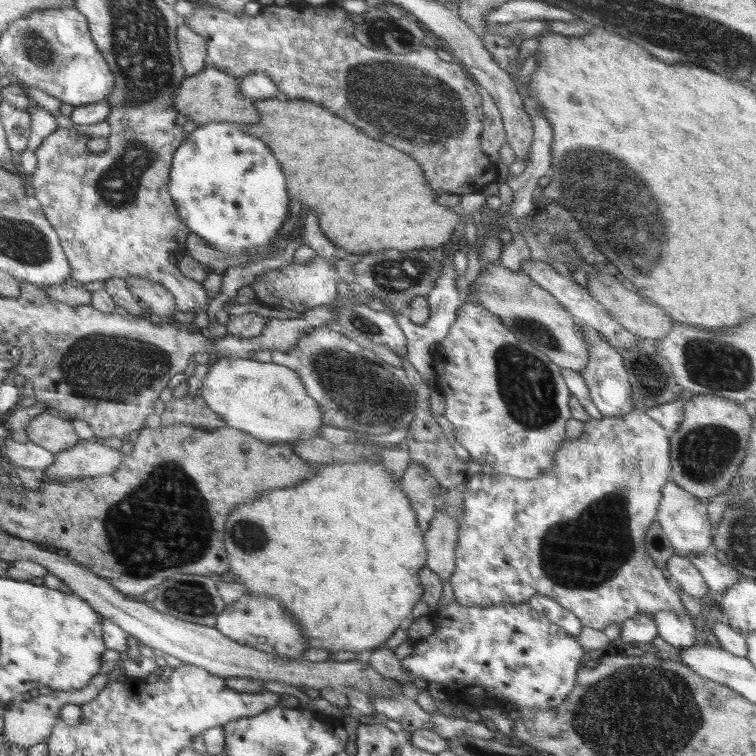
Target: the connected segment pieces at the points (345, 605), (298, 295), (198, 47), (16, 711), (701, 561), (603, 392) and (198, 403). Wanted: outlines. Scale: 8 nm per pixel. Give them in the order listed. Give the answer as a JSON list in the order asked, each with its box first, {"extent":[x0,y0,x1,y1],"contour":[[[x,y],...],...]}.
[{"extent":[224,460,428,654],"contour":[[[358,460],[358,462],[318,465],[314,478],[308,478],[308,480],[300,482],[298,486],[266,492],[256,502],[240,504],[228,516],[226,528],[224,528],[224,548],[228,552],[228,564],[230,564],[228,571],[236,576],[238,583],[244,584],[247,590],[250,590],[252,596],[274,598],[280,604],[280,608],[284,608],[300,624],[300,628],[306,636],[306,642],[311,648],[320,648],[334,653],[353,652],[358,654],[371,649],[376,650],[383,646],[399,627],[408,622],[412,608],[421,600],[423,588],[418,574],[420,569],[426,566],[426,557],[428,557],[424,544],[424,533],[420,530],[410,502],[402,490],[402,480],[396,480],[392,474],[388,474],[381,462]]]},{"extent":[251,249,356,313],"contour":[[[338,249],[338,253],[334,256],[334,261],[326,260],[319,255],[308,260],[304,265],[289,265],[275,270],[269,270],[256,276],[256,284],[251,287],[258,292],[258,298],[264,296],[270,300],[270,282],[272,282],[272,296],[276,298],[274,306],[282,306],[294,312],[305,313],[308,309],[316,306],[336,302],[340,298],[336,288],[340,282],[354,285],[356,275],[354,275],[353,265],[346,260],[346,252]]]},{"extent":[176,24,209,76],"contour":[[[181,24],[177,29],[176,39],[180,62],[187,76],[202,72],[209,63],[204,38]]]},{"extent":[2,673,110,749],"contour":[[[98,673],[92,677],[88,685],[80,689],[55,690],[51,694],[39,695],[31,700],[15,700],[12,702],[12,705],[5,710],[2,716],[4,721],[2,735],[4,735],[4,739],[14,745],[24,747],[25,749],[30,748],[33,744],[44,743],[48,735],[52,734],[56,726],[56,721],[60,718],[60,709],[64,704],[81,705],[94,700],[94,698],[98,696],[98,693],[104,689],[109,680],[110,677],[108,673]]]},{"extent":[684,552,744,595],"contour":[[[704,552],[684,557],[696,565],[696,568],[700,571],[706,582],[706,586],[708,586],[711,592],[715,592],[718,595],[724,593],[726,588],[734,586],[736,582],[744,578],[734,567],[721,564],[715,554]]]},{"extent":[578,324,633,418],"contour":[[[578,324],[578,327],[582,329],[582,332],[587,337],[586,343],[588,343],[588,351],[590,351],[590,363],[584,370],[581,370],[580,374],[588,384],[593,404],[603,416],[618,418],[618,416],[632,413],[633,399],[631,385],[619,350],[606,342],[602,332],[596,332],[594,328],[590,328],[586,324]]]},{"extent":[160,391,228,432],"contour":[[[198,391],[194,392],[192,396],[170,400],[165,404],[165,410],[160,418],[162,427],[188,423],[192,427],[210,432],[213,429],[222,429],[228,426],[220,415],[206,405]]]}]

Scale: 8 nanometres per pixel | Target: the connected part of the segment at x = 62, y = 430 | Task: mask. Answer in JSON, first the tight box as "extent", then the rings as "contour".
{"extent":[26,413,78,453],"contour":[[[43,413],[32,419],[26,426],[29,442],[42,446],[52,453],[69,451],[78,442],[78,434],[74,432],[72,424],[66,422],[66,418],[56,418],[56,413]]]}

